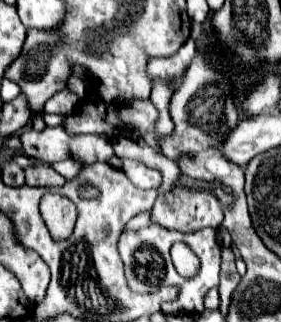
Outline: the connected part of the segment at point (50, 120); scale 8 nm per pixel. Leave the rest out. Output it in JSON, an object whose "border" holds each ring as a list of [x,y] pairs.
{"border":[[[45,111],[32,112],[30,119],[33,120],[36,117],[41,117],[47,127],[59,126],[65,118],[64,115],[49,114]]]}

